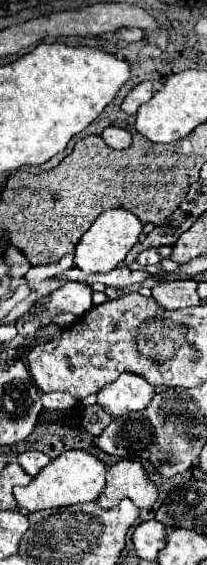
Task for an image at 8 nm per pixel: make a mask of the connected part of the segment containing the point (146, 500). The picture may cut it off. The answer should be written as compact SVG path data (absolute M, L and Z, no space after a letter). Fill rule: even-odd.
M119 460L107 470L107 486L97 502L103 508L113 508L123 496L131 498L141 510L149 508L157 500L155 482L137 460Z

